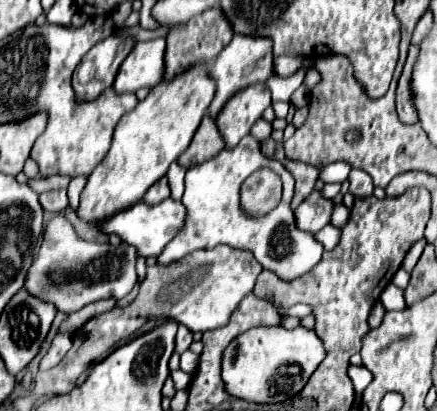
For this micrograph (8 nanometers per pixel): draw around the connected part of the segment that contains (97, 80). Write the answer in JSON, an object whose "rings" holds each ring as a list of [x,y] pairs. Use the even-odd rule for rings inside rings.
{"rings":[[[109,35],[99,41],[79,63],[73,73],[73,91],[77,101],[89,103],[99,97],[105,89],[113,85],[115,73],[127,53],[131,51],[133,41],[129,37]]]}

